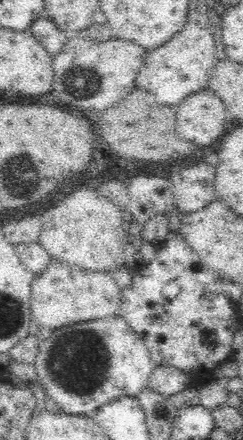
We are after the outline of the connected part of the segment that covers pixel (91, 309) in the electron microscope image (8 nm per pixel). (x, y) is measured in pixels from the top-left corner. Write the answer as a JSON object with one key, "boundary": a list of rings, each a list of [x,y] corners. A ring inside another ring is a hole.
{"boundary":[[[52,258],[32,282],[32,318],[50,328],[106,318],[120,313],[122,289],[113,272],[84,272]]]}

